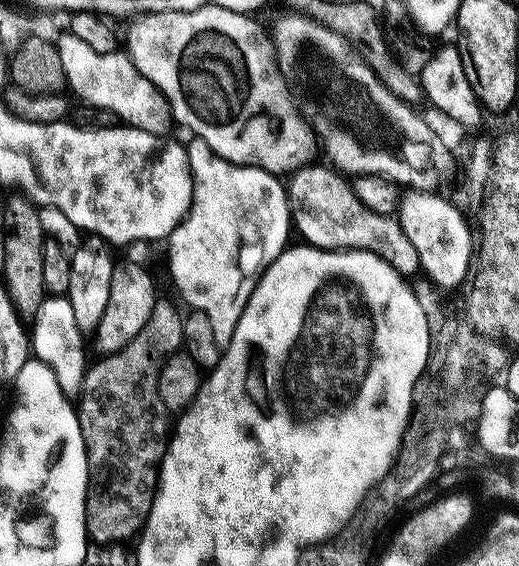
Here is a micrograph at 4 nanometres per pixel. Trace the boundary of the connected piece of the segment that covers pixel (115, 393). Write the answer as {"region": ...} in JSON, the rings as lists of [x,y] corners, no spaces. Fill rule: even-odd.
{"region":[[[164,297],[157,298],[154,309],[150,309],[150,317],[146,321],[146,325],[142,325],[142,329],[136,334],[129,343],[121,347],[118,351],[105,354],[104,359],[100,359],[91,364],[84,373],[84,387],[80,390],[78,396],[78,414],[80,416],[80,428],[82,429],[82,441],[86,449],[88,485],[87,485],[87,501],[86,501],[86,525],[89,538],[99,545],[112,545],[115,543],[125,542],[124,539],[132,536],[132,538],[143,528],[147,519],[149,509],[152,508],[153,497],[156,496],[159,484],[159,466],[164,460],[164,454],[168,452],[168,440],[170,438],[170,412],[166,409],[166,405],[162,405],[162,397],[158,393],[158,377],[160,376],[160,368],[164,366],[165,359],[184,345],[184,315],[179,311],[170,300]]]}

